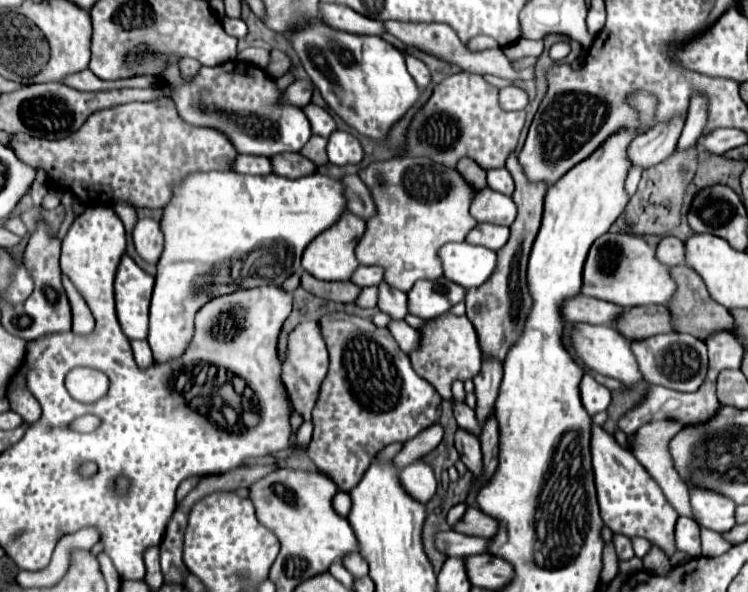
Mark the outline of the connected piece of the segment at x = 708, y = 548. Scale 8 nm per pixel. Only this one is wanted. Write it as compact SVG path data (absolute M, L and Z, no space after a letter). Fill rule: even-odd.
M703 527L703 555L717 557L721 553L725 553L725 551L719 551L719 545L715 545L715 531Z

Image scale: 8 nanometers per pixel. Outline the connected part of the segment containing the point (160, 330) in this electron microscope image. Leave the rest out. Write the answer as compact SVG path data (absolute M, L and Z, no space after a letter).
M211 171L211 173L189 173L187 177L183 177L181 183L177 183L173 187L173 197L171 201L165 205L163 215L161 215L161 231L165 237L167 247L163 249L163 255L157 263L157 275L155 275L155 289L153 289L153 299L151 299L151 321L149 321L149 347L153 351L153 359L157 363L165 363L171 361L175 357L181 357L181 353L187 349L187 345L191 343L193 331L195 331L195 313L211 299L219 297L219 295L227 295L241 289L253 289L253 287L261 287L261 285L281 285L287 277L291 277L293 273L297 273L301 269L301 253L305 251L305 247L325 229L329 229L345 211L345 197L343 197L343 183L337 179L329 179L325 175L307 175L301 179L287 179L287 177L279 177L279 175L265 175L265 177L253 177L253 175L241 175L235 171Z

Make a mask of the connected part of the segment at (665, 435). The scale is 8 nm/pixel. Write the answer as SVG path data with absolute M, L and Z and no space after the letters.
M653 421L653 423L645 423L643 427L639 427L637 431L637 439L635 439L635 449L633 455L639 459L639 463L653 475L653 479L659 483L665 497L671 503L679 515L687 515L691 519L695 519L691 503L689 503L689 489L683 485L683 481L679 479L679 475L675 473L675 467L671 463L669 457L669 441L683 429L683 425L679 425L677 421Z

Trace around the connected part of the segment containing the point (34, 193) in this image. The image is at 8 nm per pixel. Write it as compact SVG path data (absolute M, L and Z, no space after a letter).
M39 169L36 172L35 183L31 187L31 197L33 197L33 205L35 207L41 207L41 199L45 195L45 191L47 191L47 187L45 187L45 173L43 173L42 169Z

